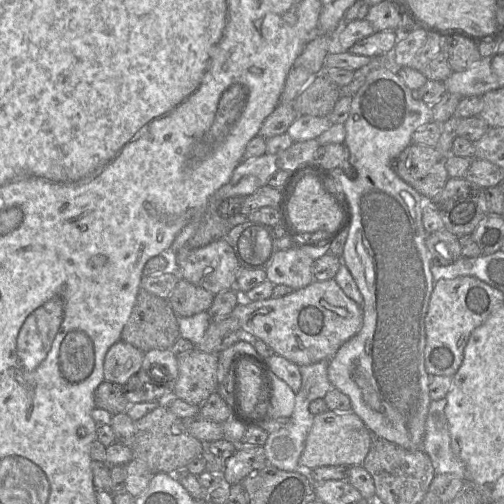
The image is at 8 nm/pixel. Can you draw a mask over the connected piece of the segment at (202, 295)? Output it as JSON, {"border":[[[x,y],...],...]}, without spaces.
{"border":[[[179,279],[167,298],[177,317],[190,317],[208,311],[213,299],[214,294],[183,279]]]}

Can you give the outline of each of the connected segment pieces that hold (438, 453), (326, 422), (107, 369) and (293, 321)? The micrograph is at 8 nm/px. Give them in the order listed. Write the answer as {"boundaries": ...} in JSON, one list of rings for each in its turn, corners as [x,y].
{"boundaries":[[[[445,399],[430,402],[422,449],[430,457],[436,474],[452,474],[469,482],[465,465],[451,450],[445,406]]],[[[326,412],[313,418],[299,459],[299,469],[312,471],[323,466],[361,466],[369,453],[373,434],[354,412]]],[[[122,340],[114,343],[105,355],[104,380],[124,386],[141,369],[144,353]]],[[[334,279],[314,280],[308,286],[279,298],[271,297],[258,301],[242,299],[231,315],[238,319],[243,330],[244,340],[245,335],[259,338],[273,348],[275,355],[280,355],[298,366],[309,365],[322,360],[329,361],[345,342],[359,332],[363,321],[361,306],[346,296]]]]}

